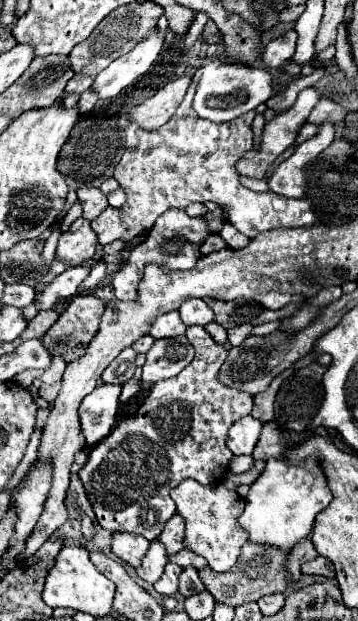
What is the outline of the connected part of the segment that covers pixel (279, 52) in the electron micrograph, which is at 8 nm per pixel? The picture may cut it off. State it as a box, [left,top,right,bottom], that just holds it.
[261,31,297,69]

